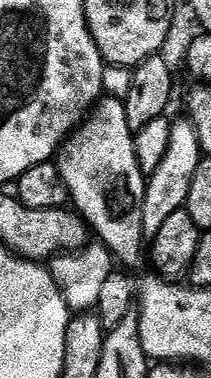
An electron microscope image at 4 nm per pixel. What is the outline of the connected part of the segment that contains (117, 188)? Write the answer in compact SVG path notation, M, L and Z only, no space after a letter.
M102 96L81 124L69 134L55 157L57 170L65 185L69 188L69 196L76 212L83 218L86 226L95 234L96 240L104 245L118 262L129 265L133 257L141 253L141 208L147 177L139 171L139 163L135 159L133 146L134 133L127 125L127 111L122 98Z

